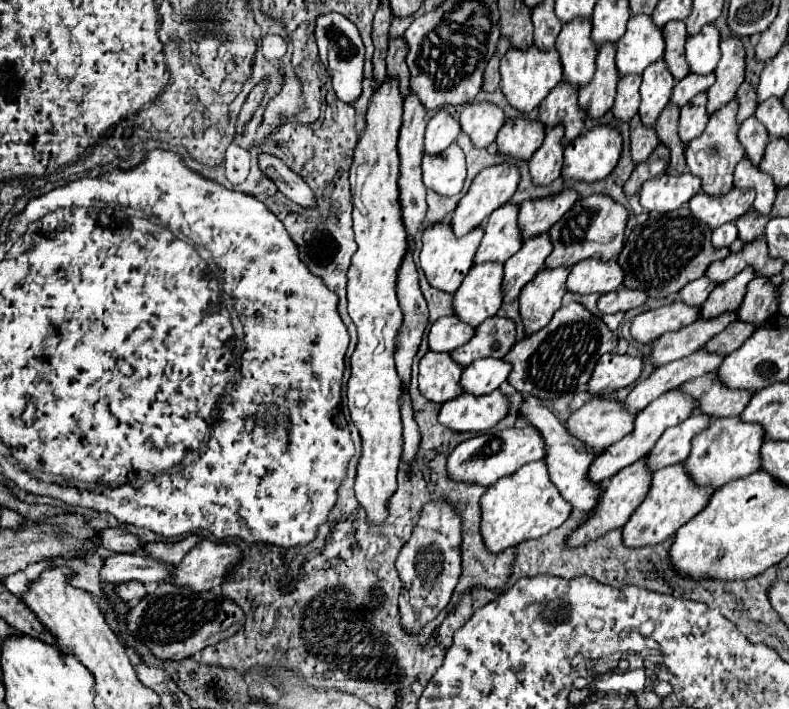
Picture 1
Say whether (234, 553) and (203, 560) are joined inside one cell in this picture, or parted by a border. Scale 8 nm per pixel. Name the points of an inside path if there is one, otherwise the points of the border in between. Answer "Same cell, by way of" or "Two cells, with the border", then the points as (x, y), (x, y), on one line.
Same cell, by way of (216, 552)

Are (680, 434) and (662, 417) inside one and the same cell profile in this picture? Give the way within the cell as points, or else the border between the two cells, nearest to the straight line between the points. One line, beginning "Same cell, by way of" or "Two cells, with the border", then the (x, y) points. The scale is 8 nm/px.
Two cells, with the border (646, 458), (661, 438), (661, 435), (669, 427), (682, 423), (695, 411)

